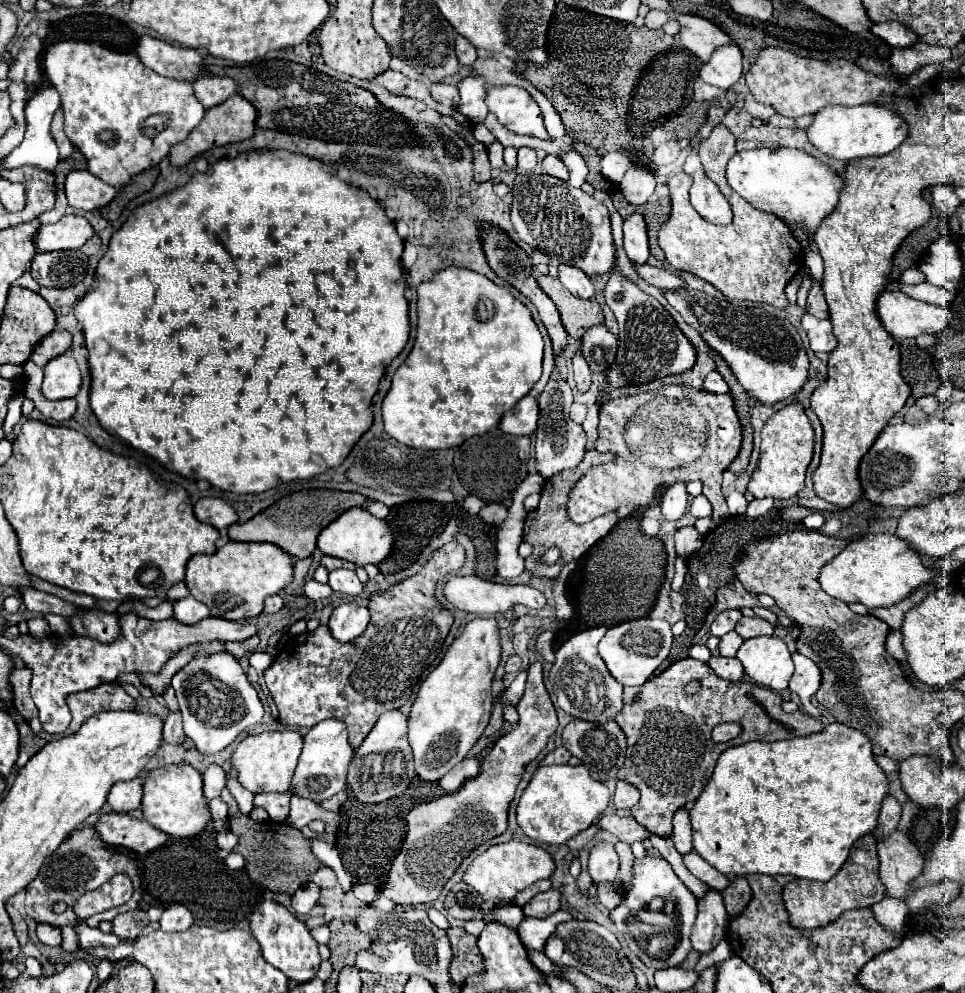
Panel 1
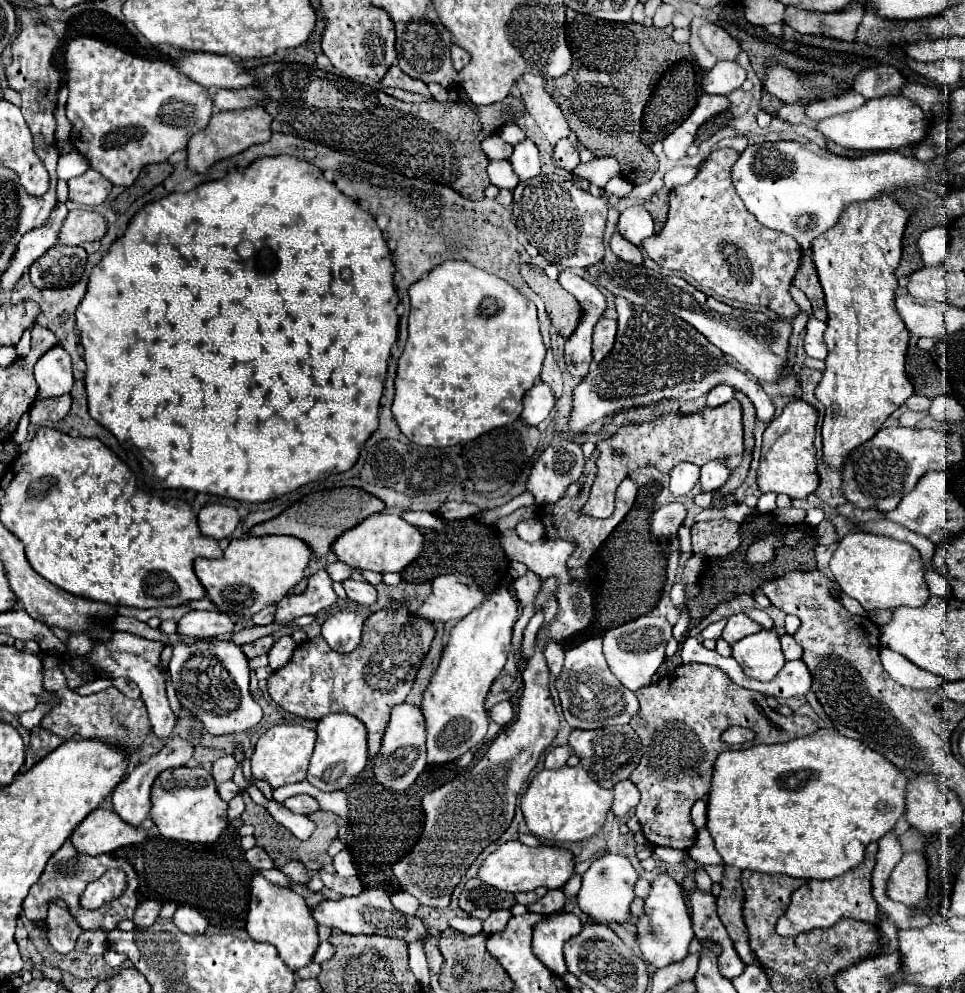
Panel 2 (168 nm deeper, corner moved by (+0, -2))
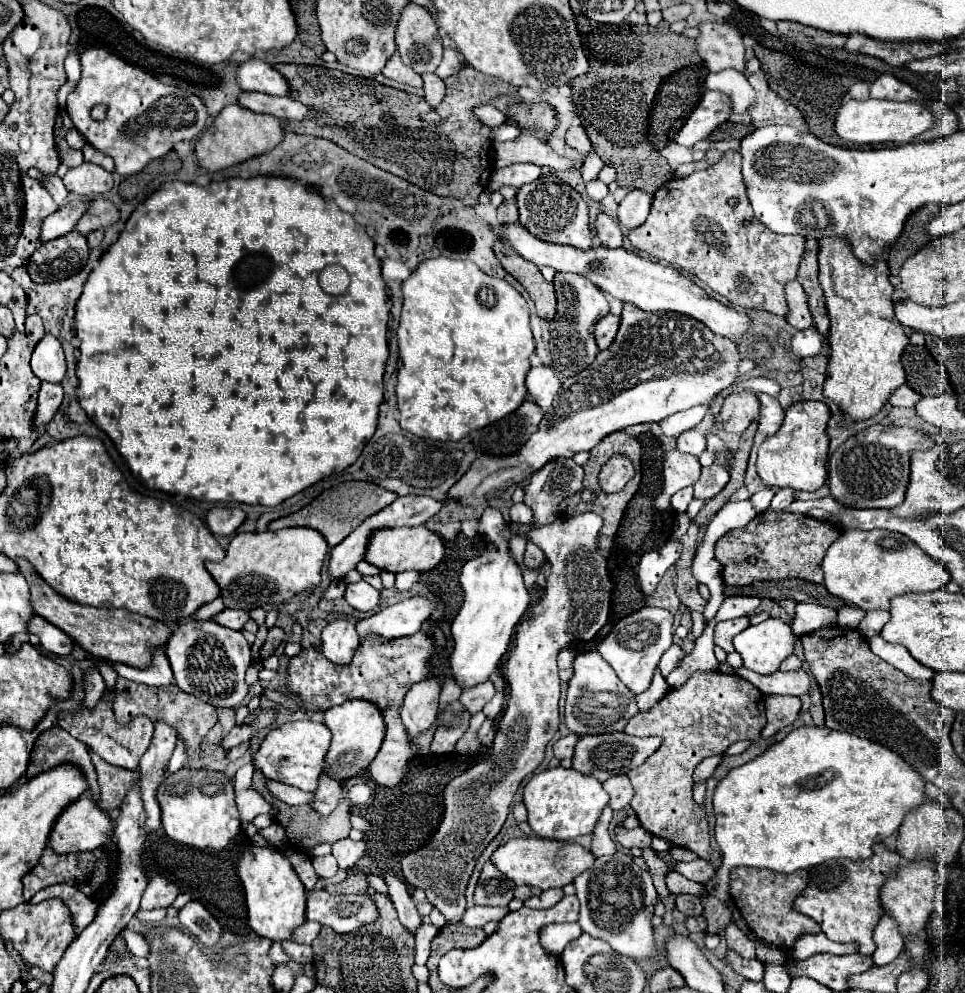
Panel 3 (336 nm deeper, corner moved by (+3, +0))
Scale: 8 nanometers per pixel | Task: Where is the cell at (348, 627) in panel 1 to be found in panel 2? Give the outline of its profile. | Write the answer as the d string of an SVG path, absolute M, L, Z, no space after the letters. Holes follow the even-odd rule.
M338 610L322 624L322 636L336 652L348 654L360 644L364 616L356 610Z

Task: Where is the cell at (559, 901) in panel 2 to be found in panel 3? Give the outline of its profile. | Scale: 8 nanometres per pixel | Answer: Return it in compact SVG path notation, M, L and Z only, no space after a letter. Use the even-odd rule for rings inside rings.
M555 888L555 890L545 890L545 892L541 892L539 896L533 896L533 898L525 900L525 906L537 908L537 910L551 908L551 906L555 906L563 896L565 896L565 894L563 894L563 890L559 890L559 888Z

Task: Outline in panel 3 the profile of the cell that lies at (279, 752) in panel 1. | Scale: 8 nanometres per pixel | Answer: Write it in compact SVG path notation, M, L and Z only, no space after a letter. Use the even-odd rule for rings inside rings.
M311 720L287 722L265 736L259 752L253 758L253 764L269 780L277 780L295 786L299 790L317 790L319 776L323 774L325 768L325 754L329 746L331 746L331 730L325 724L311 722Z

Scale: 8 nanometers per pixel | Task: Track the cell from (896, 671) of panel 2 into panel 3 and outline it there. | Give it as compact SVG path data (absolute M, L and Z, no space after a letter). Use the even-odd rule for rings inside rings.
M873 636L867 640L871 650L883 658L885 662L889 662L891 666L895 666L897 670L901 670L903 674L907 674L909 678L917 678L917 680L933 680L935 672L931 668L925 668L923 664L919 664L903 646L899 644L891 644L885 642L881 636Z

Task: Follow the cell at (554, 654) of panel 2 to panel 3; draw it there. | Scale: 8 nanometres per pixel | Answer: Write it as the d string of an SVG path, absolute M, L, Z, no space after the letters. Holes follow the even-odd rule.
M567 648L559 652L557 662L559 662L559 676L561 676L563 684L567 684L571 680L571 676L573 676L573 658L575 658L575 654L571 650L567 650Z

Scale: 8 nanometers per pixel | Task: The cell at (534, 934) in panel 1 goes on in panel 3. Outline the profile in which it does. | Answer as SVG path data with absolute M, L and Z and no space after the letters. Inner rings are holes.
M573 922L573 924L551 924L551 926L541 930L541 944L545 946L545 950L549 954L561 956L563 948L571 940L579 938L581 934L583 934L583 930L581 930L581 926L577 922Z

